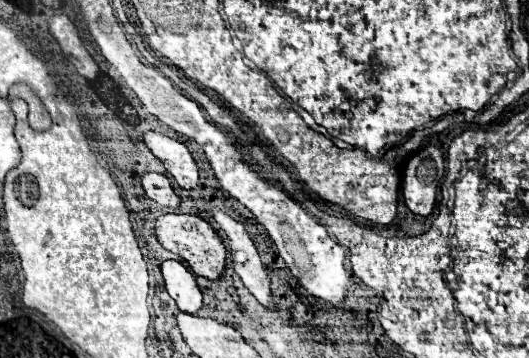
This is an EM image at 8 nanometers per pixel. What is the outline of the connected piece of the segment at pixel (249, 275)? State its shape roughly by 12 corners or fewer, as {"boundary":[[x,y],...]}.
{"boundary":[[212,211],[248,291],[276,309],[266,265],[242,223]]}

